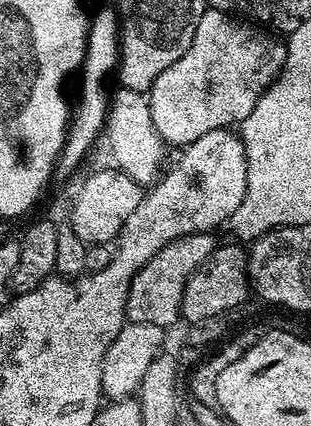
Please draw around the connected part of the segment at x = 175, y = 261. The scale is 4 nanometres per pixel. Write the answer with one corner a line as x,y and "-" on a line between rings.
204,232
176,239
166,244
160,253
147,261
145,267
139,269
130,281
129,297
126,300
129,322
158,325
166,329
179,320
184,287
188,279
199,265
209,259
216,248
216,241
210,237
213,236
209,232

